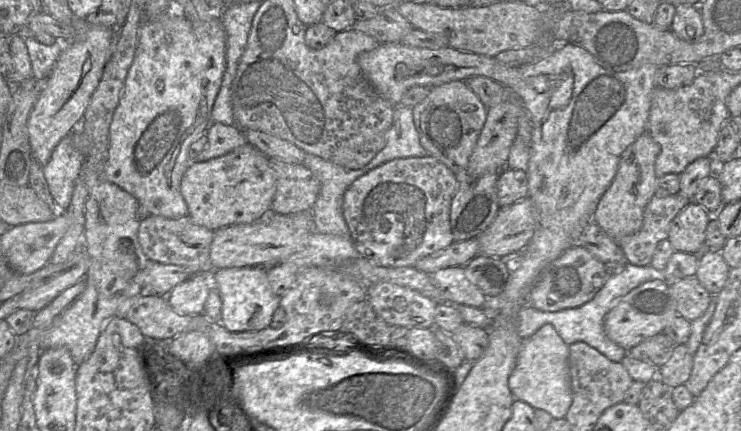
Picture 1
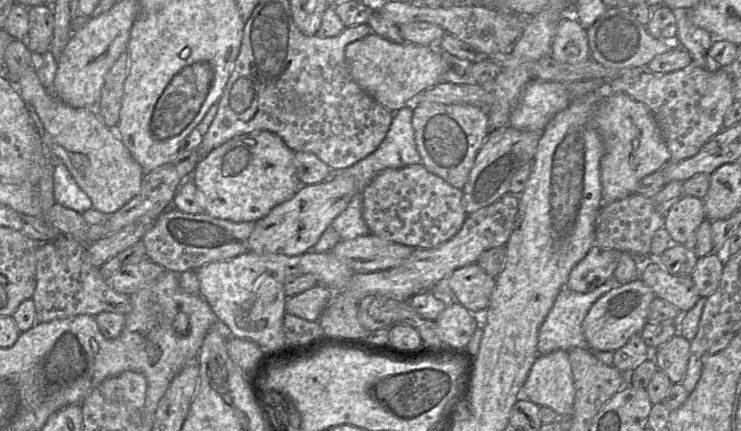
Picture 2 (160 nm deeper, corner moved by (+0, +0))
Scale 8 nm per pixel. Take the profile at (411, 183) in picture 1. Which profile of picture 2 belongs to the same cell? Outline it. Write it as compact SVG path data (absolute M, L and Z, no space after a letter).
M418 163L379 172L363 191L362 216L370 234L413 248L429 249L457 234L467 214L462 190Z

